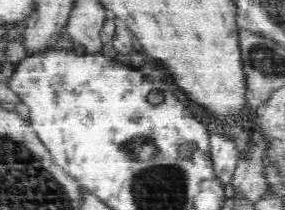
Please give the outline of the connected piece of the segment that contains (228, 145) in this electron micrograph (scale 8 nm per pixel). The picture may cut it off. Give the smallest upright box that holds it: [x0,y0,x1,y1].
[208,134,238,187]

